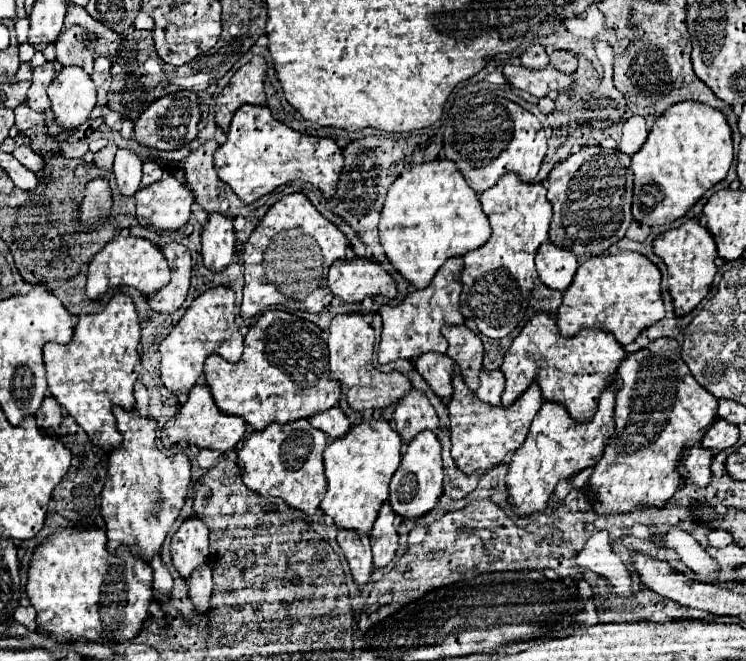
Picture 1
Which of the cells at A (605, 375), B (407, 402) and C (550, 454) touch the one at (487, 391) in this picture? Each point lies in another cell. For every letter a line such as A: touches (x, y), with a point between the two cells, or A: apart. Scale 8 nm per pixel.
A: touches (504, 385)
B: apart
C: apart

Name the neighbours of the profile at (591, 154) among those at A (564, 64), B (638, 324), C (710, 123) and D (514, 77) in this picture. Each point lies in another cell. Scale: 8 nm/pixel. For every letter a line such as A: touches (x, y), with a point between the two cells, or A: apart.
A: apart
B: touches (597, 254)
C: touches (633, 186)
D: apart

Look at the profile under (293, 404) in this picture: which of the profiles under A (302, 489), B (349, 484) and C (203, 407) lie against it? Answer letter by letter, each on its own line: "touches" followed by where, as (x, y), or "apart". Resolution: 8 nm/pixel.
A: touches (296, 419)
B: apart
C: touches (220, 409)

